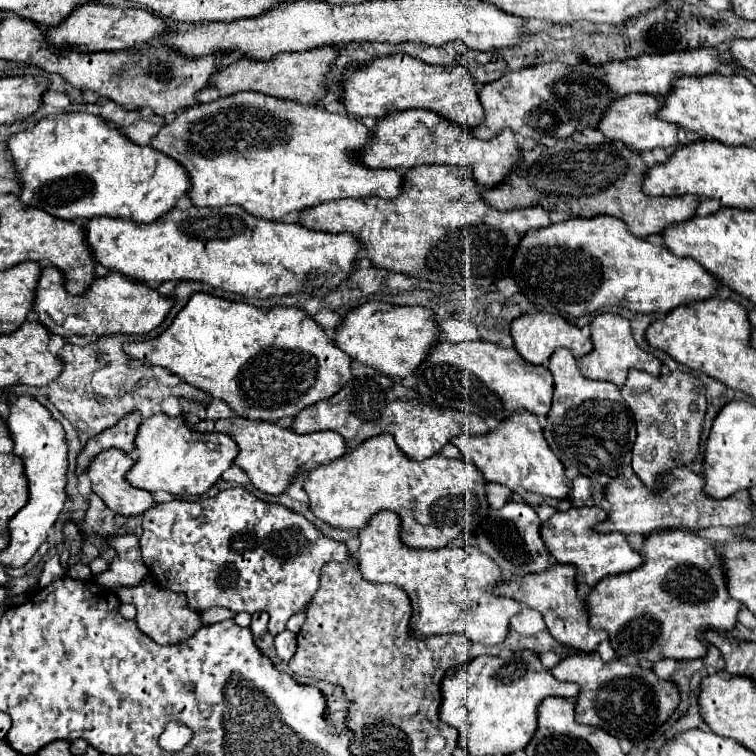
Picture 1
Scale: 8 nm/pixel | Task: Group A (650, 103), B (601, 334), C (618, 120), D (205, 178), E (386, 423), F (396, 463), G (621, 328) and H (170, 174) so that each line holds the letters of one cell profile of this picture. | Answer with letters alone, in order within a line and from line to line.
A C
B G
D
E
F
H

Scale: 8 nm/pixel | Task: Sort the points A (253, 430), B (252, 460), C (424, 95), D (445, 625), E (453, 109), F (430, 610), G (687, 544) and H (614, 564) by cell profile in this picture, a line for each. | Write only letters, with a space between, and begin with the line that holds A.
A B
C E
D F
G
H

